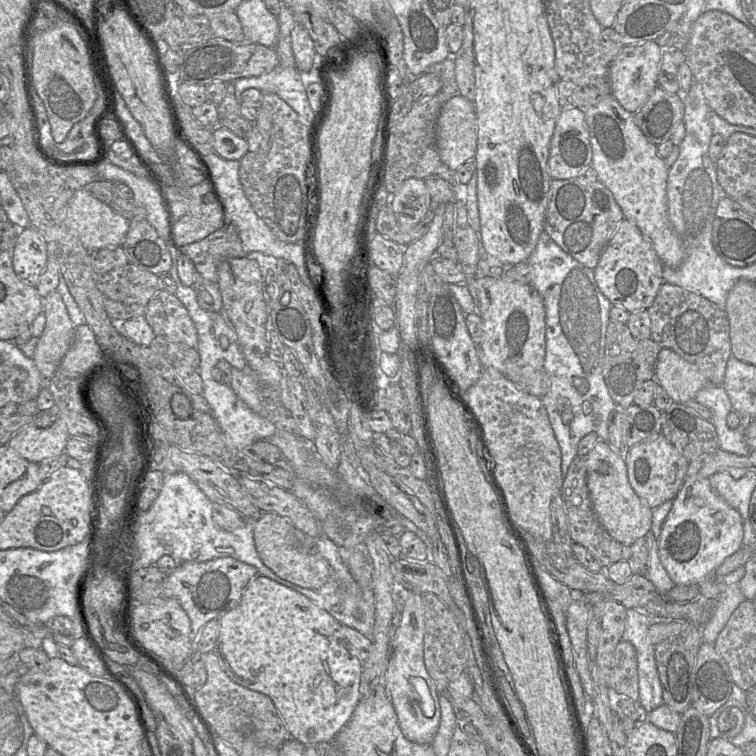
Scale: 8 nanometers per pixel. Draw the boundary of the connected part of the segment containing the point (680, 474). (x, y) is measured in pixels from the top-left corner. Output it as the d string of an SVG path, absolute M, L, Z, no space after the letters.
M661 433L627 449L623 456L631 487L652 509L673 500L685 481L689 461Z

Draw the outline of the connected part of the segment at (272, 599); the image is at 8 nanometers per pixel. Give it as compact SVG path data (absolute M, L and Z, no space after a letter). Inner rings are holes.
M260 574L250 581L238 605L221 616L219 622L220 628L214 652L217 654L220 665L227 676L233 682L245 688L268 696L277 708L292 738L305 745L331 743L337 734L346 726L361 698L360 682L362 664L352 653L352 647L343 634L343 625L329 612L319 608L312 600L303 594Z

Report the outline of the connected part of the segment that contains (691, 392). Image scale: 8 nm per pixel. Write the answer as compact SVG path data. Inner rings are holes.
M661 348L658 354L654 379L663 387L673 402L680 404L693 400L696 393L709 384L705 375L694 364L669 348Z

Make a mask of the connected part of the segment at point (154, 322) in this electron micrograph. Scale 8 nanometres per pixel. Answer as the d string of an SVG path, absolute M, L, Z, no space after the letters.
M162 288L155 292L148 302L145 318L155 335L191 348L197 347L196 326L187 308L174 294Z

